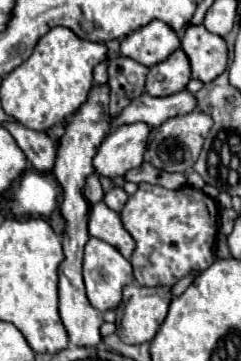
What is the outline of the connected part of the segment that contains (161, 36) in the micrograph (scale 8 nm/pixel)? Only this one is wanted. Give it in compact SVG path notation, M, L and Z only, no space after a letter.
M151 21L121 41L121 55L131 57L141 65L153 67L165 61L179 45L181 39L169 25L163 21Z

